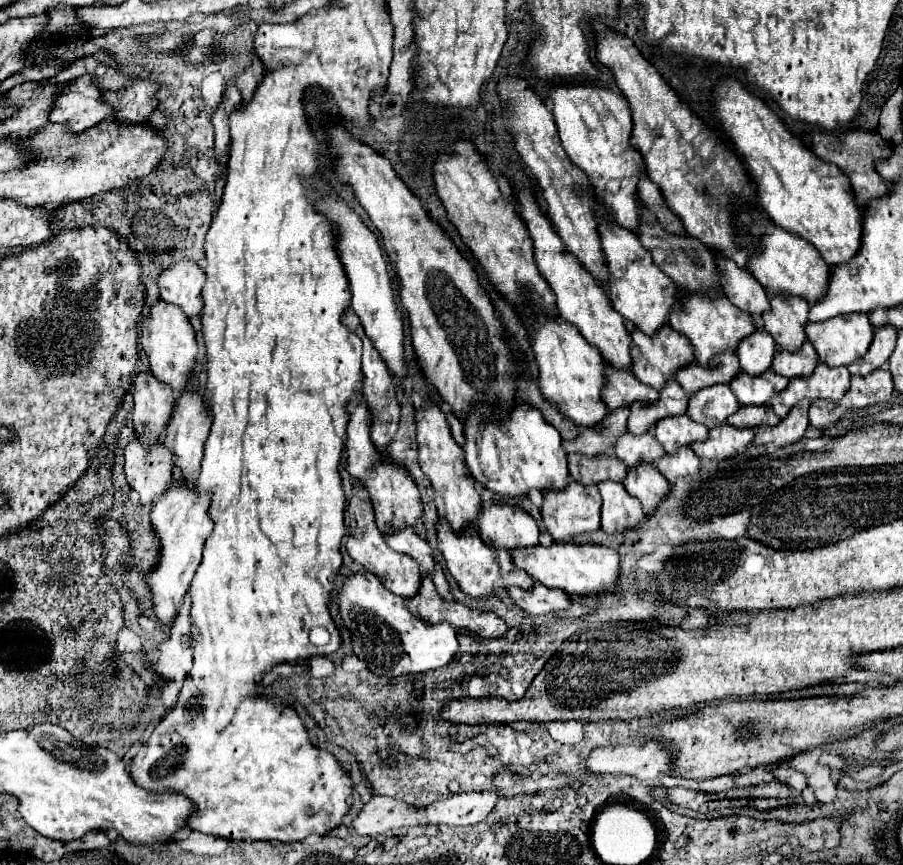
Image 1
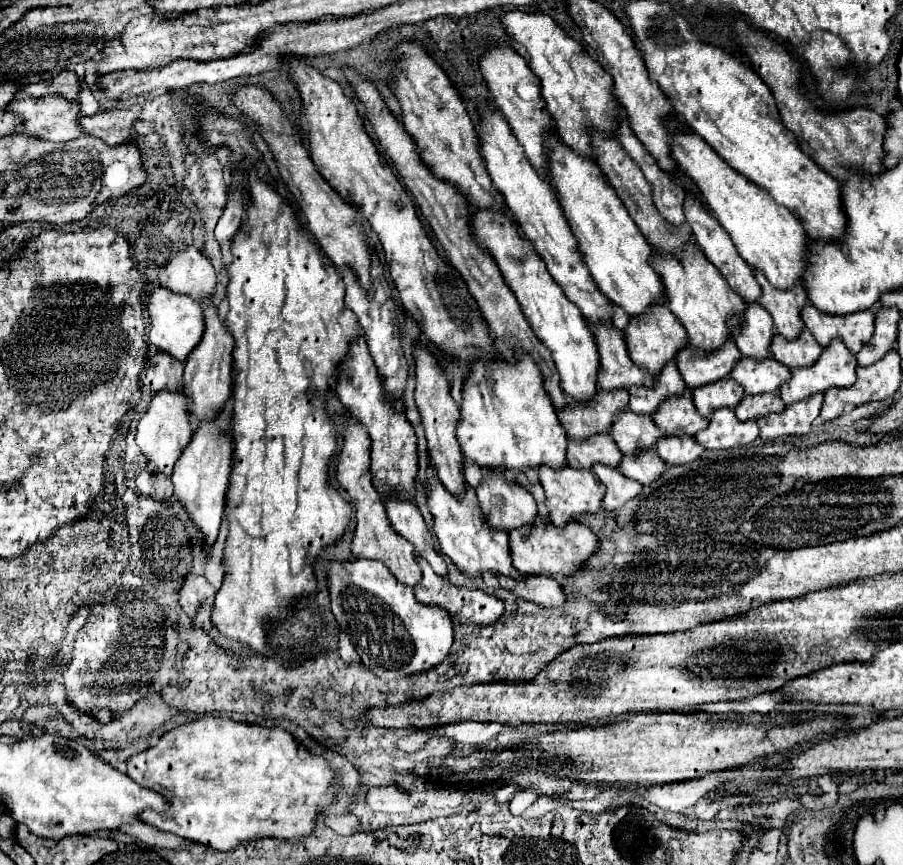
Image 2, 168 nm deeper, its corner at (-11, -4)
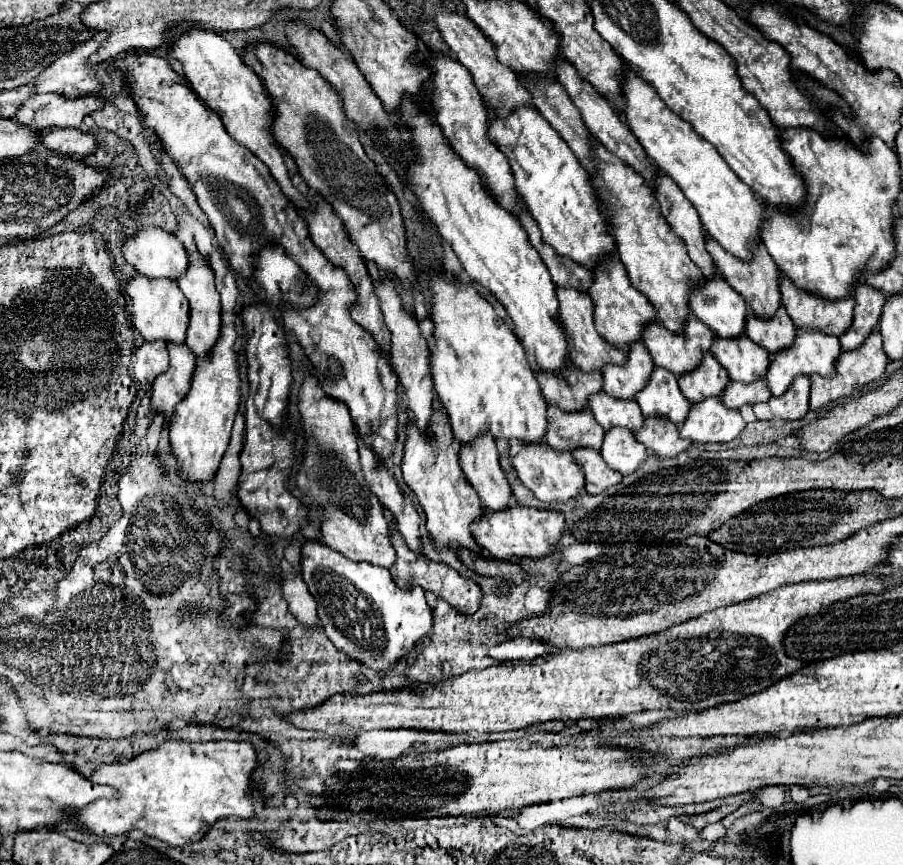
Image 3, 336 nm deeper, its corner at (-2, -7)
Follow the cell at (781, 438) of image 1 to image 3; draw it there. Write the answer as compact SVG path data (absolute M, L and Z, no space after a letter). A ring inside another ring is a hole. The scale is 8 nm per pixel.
M798 375L790 389L780 397L770 397L766 403L754 405L754 413L762 421L770 419L784 419L784 421L798 421L808 413L808 395L810 395L810 379L806 375Z

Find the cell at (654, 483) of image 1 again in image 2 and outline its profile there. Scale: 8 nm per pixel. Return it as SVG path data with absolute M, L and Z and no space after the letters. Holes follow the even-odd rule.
M645 450L643 454L637 454L635 458L623 456L623 462L619 468L627 478L643 486L651 486L655 480L659 480L667 472L667 464L657 456L655 450Z

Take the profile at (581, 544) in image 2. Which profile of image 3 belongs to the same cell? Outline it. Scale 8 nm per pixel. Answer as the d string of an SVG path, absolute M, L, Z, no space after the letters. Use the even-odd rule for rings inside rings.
M510 503L508 507L500 511L490 511L484 509L482 517L470 525L472 537L476 543L486 549L490 557L498 559L520 559L520 557L544 557L552 547L558 543L564 531L564 515L558 511L548 511L548 509L538 509L538 507L528 507L520 503Z

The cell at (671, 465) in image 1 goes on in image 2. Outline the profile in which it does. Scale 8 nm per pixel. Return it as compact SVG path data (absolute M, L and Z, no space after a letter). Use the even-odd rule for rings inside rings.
M665 436L657 442L657 454L669 466L683 466L689 462L695 462L703 452L705 448L687 436L675 436L675 438Z

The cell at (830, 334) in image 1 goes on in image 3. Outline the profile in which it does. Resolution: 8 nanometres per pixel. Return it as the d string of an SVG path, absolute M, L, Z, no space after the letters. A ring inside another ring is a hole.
M780 273L780 295L782 305L790 313L796 327L820 329L836 337L850 327L854 309L854 299L850 295L838 301L826 301L824 297L798 289L786 273Z

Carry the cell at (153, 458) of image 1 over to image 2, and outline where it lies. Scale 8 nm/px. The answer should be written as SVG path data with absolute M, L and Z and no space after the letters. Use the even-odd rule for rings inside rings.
M159 392L159 394L155 394L149 410L141 416L141 420L137 424L135 442L141 448L141 452L145 454L147 462L153 466L151 468L153 474L171 476L173 466L179 460L179 456L183 454L183 450L187 448L187 444L191 442L191 436L193 436L193 422L191 422L191 418L187 418L187 410L183 410L183 392L179 392L179 394Z

